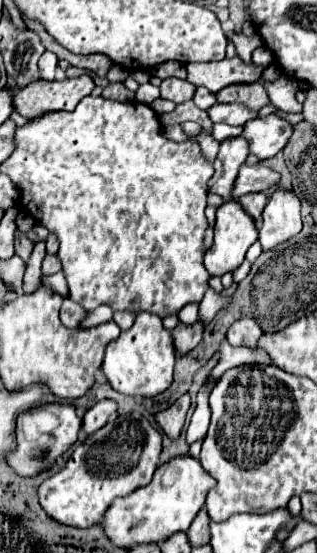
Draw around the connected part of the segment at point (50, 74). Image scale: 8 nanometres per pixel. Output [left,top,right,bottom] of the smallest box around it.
[38,52,58,80]

